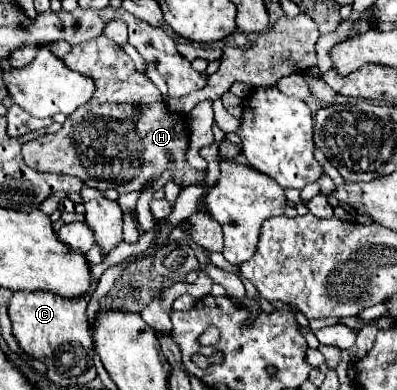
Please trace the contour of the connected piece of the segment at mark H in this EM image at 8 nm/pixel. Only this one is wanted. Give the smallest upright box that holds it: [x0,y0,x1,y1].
[22,36,204,194]

